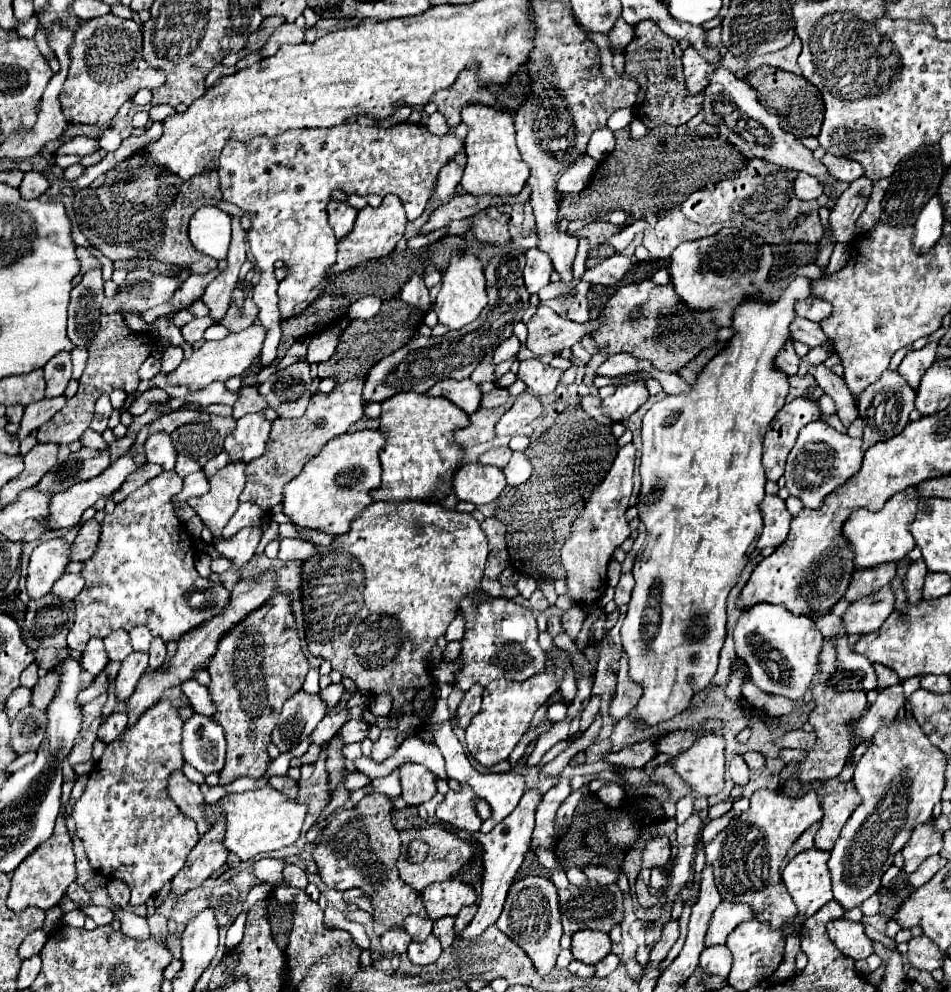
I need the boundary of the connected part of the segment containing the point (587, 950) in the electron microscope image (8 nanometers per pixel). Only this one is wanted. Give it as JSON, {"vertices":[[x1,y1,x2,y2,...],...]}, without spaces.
{"vertices":[[582,929,578,933,572,935,572,955,578,961,596,965,602,957,606,957,610,953,610,937,606,933,600,931,592,931,592,929]]}

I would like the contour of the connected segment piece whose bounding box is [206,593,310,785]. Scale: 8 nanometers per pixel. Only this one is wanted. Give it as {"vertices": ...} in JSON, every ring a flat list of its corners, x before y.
{"vertices":[[276,593,266,605,248,613,222,635,206,667,210,673,208,691,216,705,216,713,210,719,222,725,228,745,228,761,220,771,220,785,228,785,244,775,254,779,264,775,270,763,266,747,272,729,276,727,284,701,302,689,308,667,288,593]]}

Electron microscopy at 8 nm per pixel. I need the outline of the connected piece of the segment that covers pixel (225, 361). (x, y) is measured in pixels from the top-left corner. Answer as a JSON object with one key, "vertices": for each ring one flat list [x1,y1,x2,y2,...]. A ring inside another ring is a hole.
{"vertices":[[252,325,240,333,230,333,222,341,206,341,200,349,194,349,188,359,184,359,172,373,168,373,168,383,172,387,186,387,190,391,204,389,214,381,228,381,234,375,242,375,252,361,260,355,266,329,262,325]]}

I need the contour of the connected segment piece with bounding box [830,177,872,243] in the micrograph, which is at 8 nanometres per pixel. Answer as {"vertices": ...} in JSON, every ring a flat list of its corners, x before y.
{"vertices":[[860,177,858,181,850,183,850,187,838,197,836,205,830,209,830,229,832,239,836,243,852,241,856,235,856,219,864,211,868,197,872,193,872,181,868,177]]}

